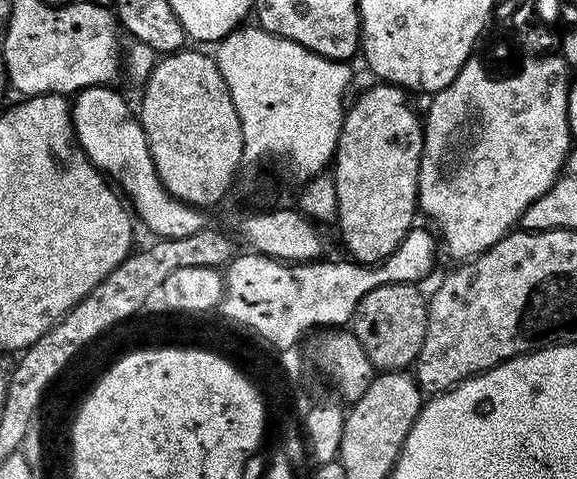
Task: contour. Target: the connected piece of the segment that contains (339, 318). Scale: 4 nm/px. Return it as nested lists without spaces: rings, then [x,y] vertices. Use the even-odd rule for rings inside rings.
[[[414,226],[387,260],[378,264],[358,264],[351,258],[317,258],[311,262],[294,262],[292,272],[288,272],[285,261],[269,256],[260,260],[264,268],[256,268],[256,280],[260,280],[260,284],[268,284],[268,292],[264,292],[260,300],[264,300],[264,312],[272,312],[272,316],[292,316],[292,320],[296,320],[296,339],[300,342],[311,328],[335,330],[347,325],[358,310],[358,302],[362,302],[370,290],[378,290],[378,286],[419,285],[436,264],[436,248],[438,252],[437,237],[435,240],[426,229]],[[292,280],[296,280],[296,296],[292,296],[292,288],[288,288]]]

